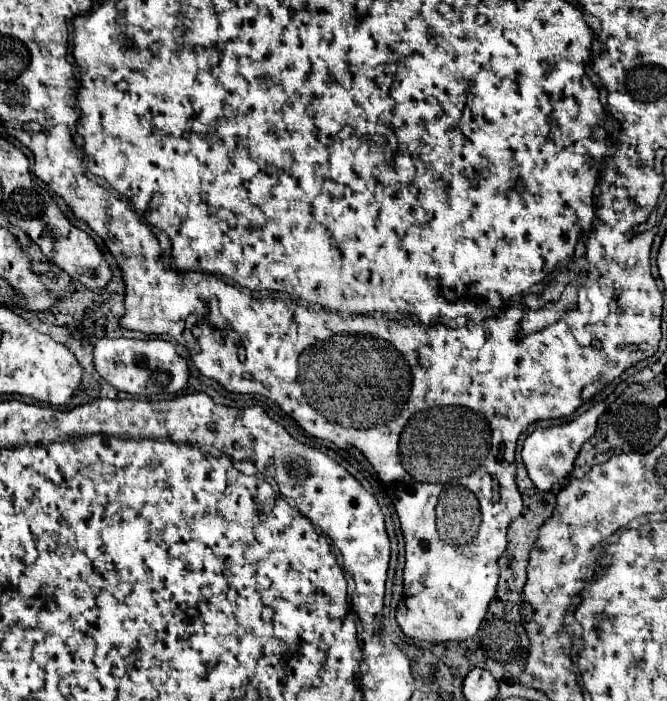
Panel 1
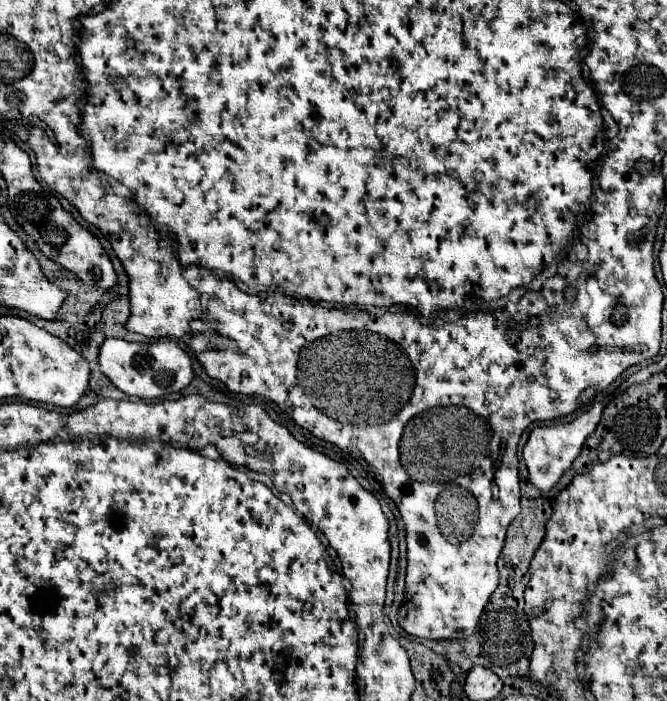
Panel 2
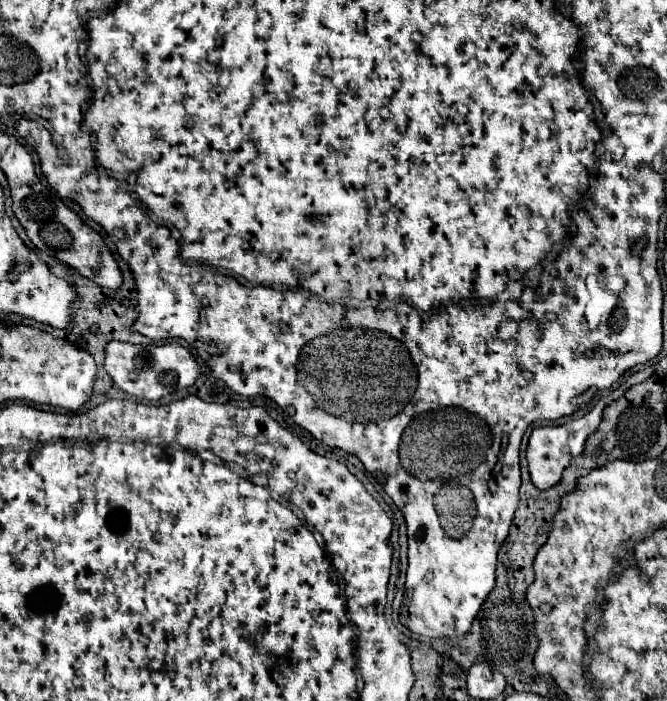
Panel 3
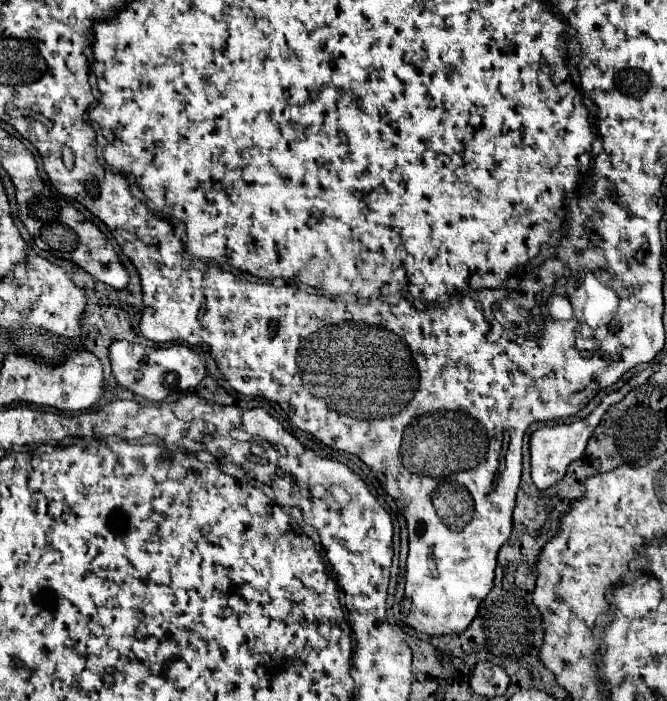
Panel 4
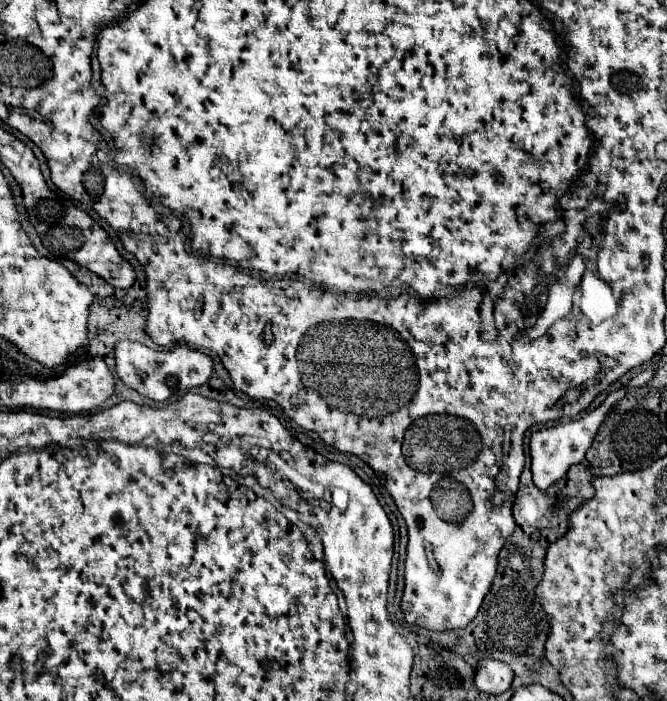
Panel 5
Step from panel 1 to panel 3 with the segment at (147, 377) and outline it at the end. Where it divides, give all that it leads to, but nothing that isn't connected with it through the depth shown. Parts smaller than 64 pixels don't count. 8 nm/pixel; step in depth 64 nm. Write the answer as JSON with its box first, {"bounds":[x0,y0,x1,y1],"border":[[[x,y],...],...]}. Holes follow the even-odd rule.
{"bounds":[104,340,200,402],"border":[[[112,340],[106,346],[104,368],[108,370],[108,374],[112,376],[112,380],[116,382],[118,388],[122,388],[124,392],[128,392],[136,398],[152,400],[152,402],[160,400],[168,392],[176,392],[176,390],[184,390],[184,388],[192,386],[200,376],[200,366],[198,366],[196,358],[190,354],[188,348],[184,348],[178,342],[168,342],[162,346],[154,346],[154,344],[136,346],[136,344]]]}

